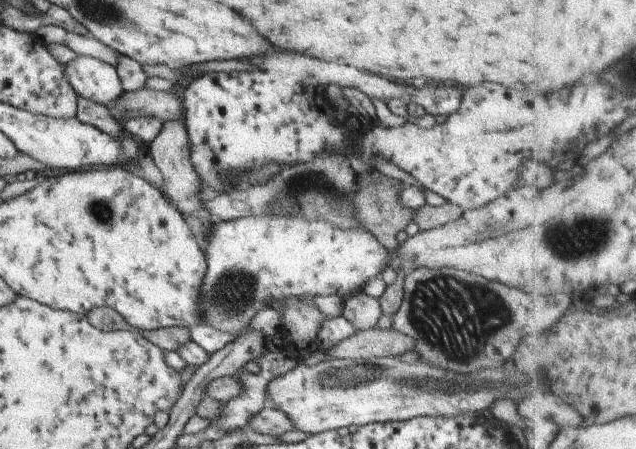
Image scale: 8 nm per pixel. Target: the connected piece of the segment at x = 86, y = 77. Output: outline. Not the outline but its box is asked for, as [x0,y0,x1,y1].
[64,55,123,105]

